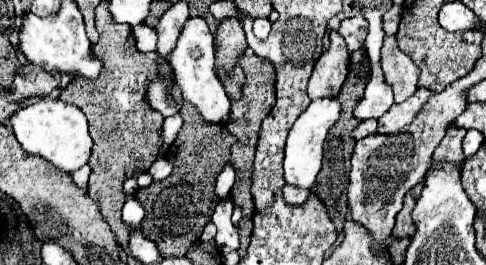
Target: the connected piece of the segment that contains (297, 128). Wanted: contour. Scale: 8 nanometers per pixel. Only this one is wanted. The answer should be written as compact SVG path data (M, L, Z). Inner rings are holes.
M322 98L322 100L312 100L310 106L298 116L298 120L290 128L290 134L286 140L284 178L288 184L306 188L306 190L310 190L314 186L316 176L320 172L320 164L322 164L322 146L324 146L326 134L338 122L340 110L342 110L342 106L336 98Z

